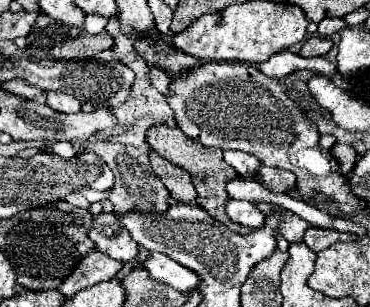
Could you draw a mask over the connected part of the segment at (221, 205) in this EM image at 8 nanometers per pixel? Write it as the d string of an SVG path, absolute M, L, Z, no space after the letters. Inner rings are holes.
M155 125L155 127L151 127L151 131L147 131L147 143L149 143L149 147L151 147L159 157L163 157L163 159L171 161L173 165L179 165L179 167L183 167L185 171L189 171L189 175L191 175L191 179L193 179L193 185L195 185L195 189L197 189L197 195L199 195L197 201L199 201L199 205L201 205L211 217L215 217L217 221L225 223L227 227L231 227L231 229L237 231L237 233L247 233L247 231L249 231L245 225L233 223L233 221L227 217L227 213L225 213L225 205L229 203L229 193L227 193L225 185L227 185L231 179L239 177L239 175L237 175L237 171L235 171L233 167L229 167L229 165L223 161L223 151L221 151L221 149L217 149L217 147L205 147L205 145L193 141L191 137L187 137L179 127L167 127L167 125Z

